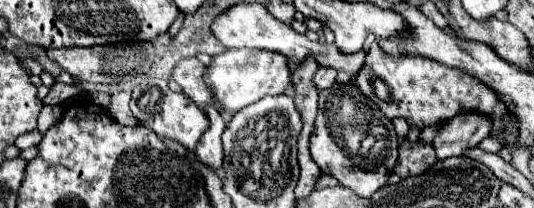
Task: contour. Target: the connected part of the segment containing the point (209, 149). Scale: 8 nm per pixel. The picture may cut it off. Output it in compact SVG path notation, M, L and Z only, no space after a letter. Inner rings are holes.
M206 108L206 114L210 118L210 128L202 134L194 154L204 166L220 172L222 170L222 158L224 158L220 136L222 136L226 124L224 124L222 116L216 112L216 108Z

